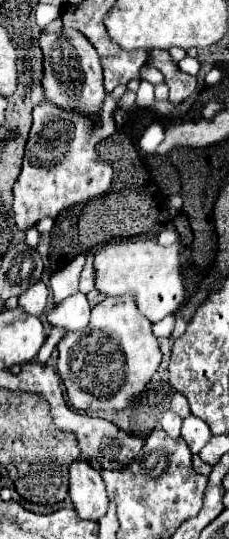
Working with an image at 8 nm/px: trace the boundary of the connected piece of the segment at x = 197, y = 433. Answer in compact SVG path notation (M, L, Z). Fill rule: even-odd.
M188 416L182 424L182 438L186 440L190 452L198 454L208 444L208 440L212 438L212 432L204 420Z

